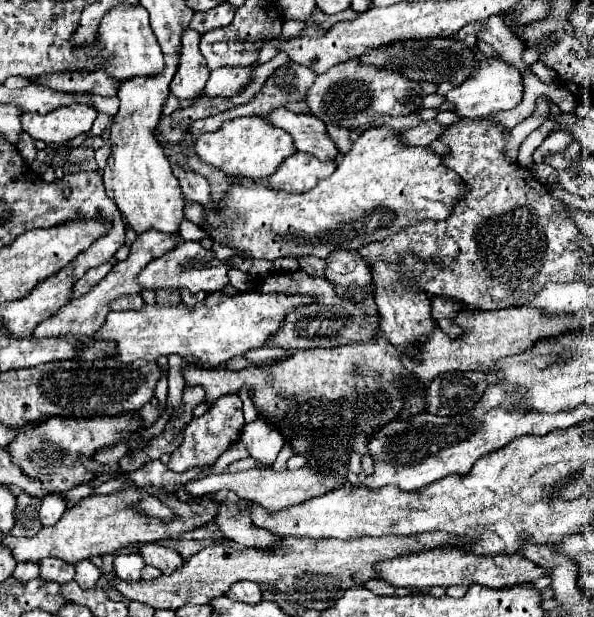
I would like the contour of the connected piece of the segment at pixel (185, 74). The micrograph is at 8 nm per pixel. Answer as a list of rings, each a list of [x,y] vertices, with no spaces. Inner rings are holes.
[[[191,28],[183,30],[183,34],[181,34],[179,66],[177,66],[177,74],[173,76],[173,82],[171,82],[171,94],[175,94],[177,98],[201,96],[203,86],[209,78],[209,68],[199,50],[199,38],[201,38],[201,34]]]

